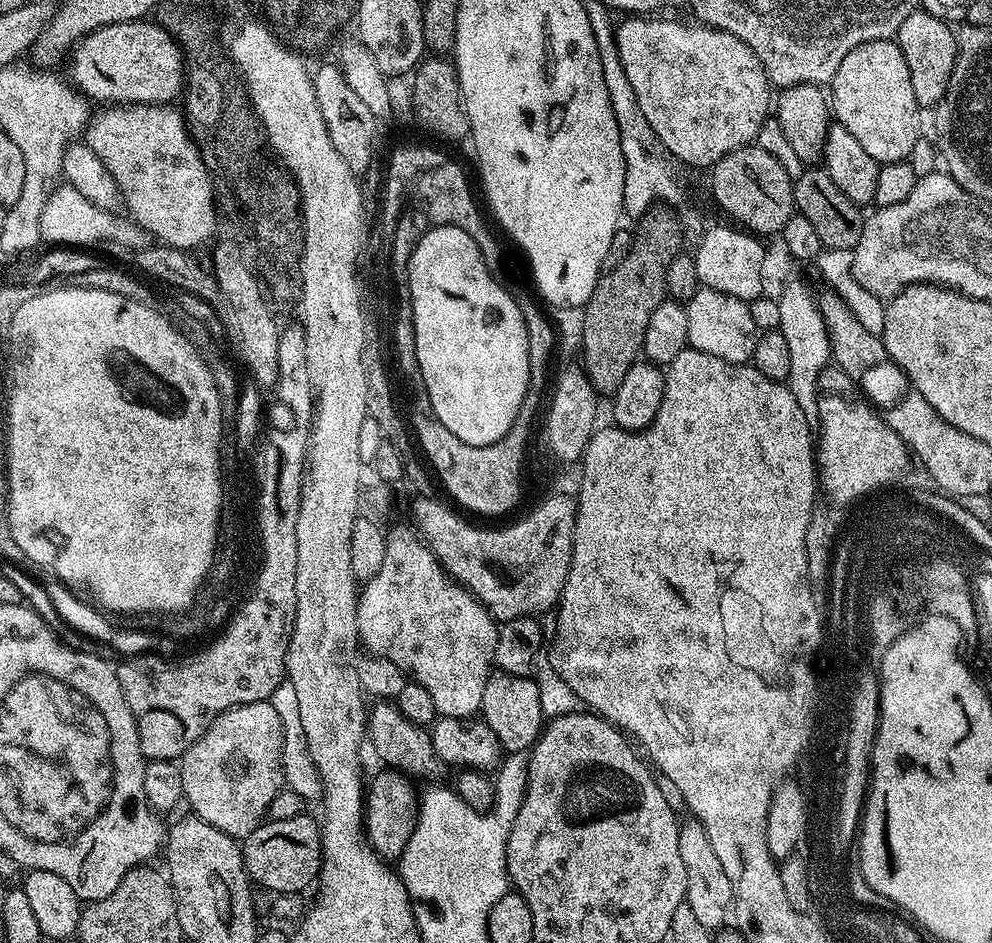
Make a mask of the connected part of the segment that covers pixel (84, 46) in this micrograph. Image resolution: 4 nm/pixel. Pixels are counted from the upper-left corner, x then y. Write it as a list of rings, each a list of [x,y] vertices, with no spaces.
[[[147,19],[111,24],[89,33],[71,49],[71,60],[71,83],[92,102],[168,104],[181,95],[186,80],[186,61],[179,44],[167,30]]]

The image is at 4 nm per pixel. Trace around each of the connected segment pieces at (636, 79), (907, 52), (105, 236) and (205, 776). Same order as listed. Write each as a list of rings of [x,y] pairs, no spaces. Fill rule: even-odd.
[[[632,14],[616,28],[618,62],[625,67],[642,114],[650,122],[663,146],[681,165],[711,169],[724,155],[751,145],[758,130],[769,119],[774,104],[774,88],[762,62],[734,34],[721,28],[687,28],[676,20],[648,20],[647,15]]]
[[[917,10],[910,14],[910,18],[906,18],[906,22],[902,22],[894,39],[902,50],[902,58],[906,58],[910,86],[914,86],[914,98],[920,103],[921,109],[935,109],[946,94],[946,86],[950,86],[950,74],[956,61],[956,32],[953,25],[926,11]]]
[[[64,182],[56,186],[48,195],[48,200],[44,204],[40,220],[40,239],[44,244],[74,244],[70,246],[84,246],[80,244],[117,244],[120,248],[144,248],[150,241],[149,233],[145,232],[134,220],[125,216],[114,216],[113,211],[106,208],[94,206],[90,198],[82,198],[74,186]]]
[[[268,700],[238,704],[226,710],[198,737],[179,761],[182,774],[184,800],[198,818],[218,826],[222,834],[230,834],[237,842],[243,842],[259,824],[265,823],[274,794],[285,787],[282,774],[282,721]]]

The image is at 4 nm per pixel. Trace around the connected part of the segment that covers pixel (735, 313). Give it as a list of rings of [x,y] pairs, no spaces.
[[[700,286],[686,302],[688,310],[688,343],[691,347],[731,364],[747,364],[754,354],[758,329],[750,318],[747,303],[730,294]]]

